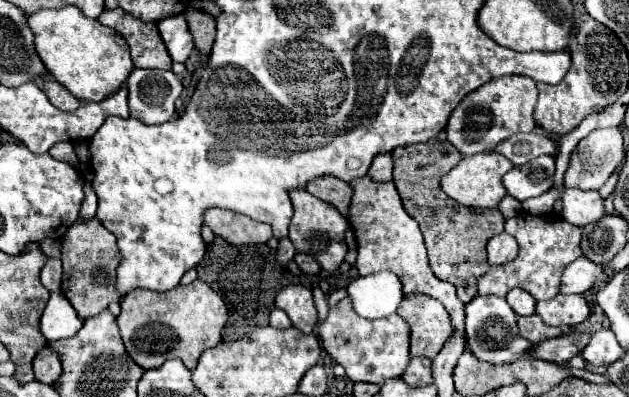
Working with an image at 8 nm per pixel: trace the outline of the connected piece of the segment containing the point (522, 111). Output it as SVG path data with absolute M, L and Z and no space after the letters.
M504 75L500 79L492 79L476 91L468 93L462 103L452 111L446 125L448 141L462 155L474 155L492 151L500 141L508 139L508 135L514 135L518 131L530 133L538 127L534 117L536 97L536 81L528 79L526 75Z

